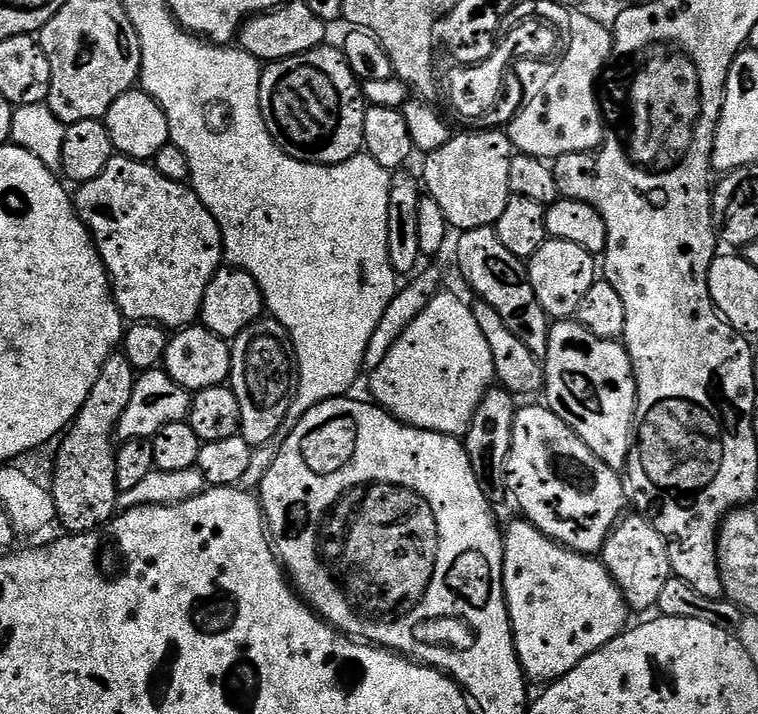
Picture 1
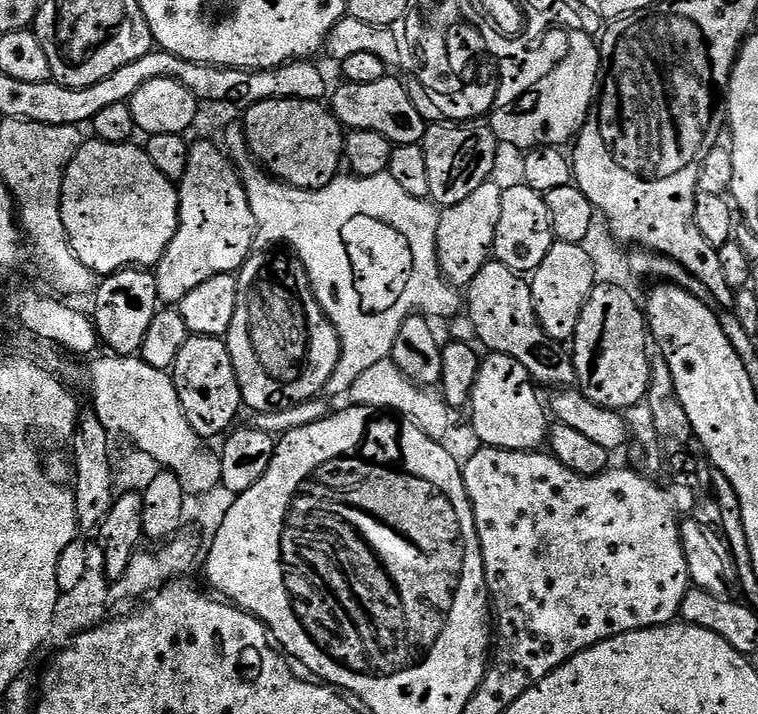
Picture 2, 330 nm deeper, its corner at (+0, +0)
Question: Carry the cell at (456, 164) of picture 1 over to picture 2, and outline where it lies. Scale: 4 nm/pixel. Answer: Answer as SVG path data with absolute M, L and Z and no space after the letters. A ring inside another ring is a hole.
M476 122L429 123L424 129L422 147L426 154L426 174L430 178L428 194L431 203L441 209L466 202L478 186L489 183L491 176L488 175L496 168L497 138L491 127L479 126Z

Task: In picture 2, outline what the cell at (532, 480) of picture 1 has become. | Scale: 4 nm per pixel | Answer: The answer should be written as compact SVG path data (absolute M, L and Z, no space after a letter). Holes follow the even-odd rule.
M501 352L485 355L472 391L472 428L481 445L505 448L511 452L530 452L547 441L550 416L540 405L540 396L532 375L514 358Z

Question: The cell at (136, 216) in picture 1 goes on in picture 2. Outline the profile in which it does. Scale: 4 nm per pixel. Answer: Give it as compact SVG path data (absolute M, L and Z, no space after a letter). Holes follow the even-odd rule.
M95 138L81 143L80 149L64 171L64 181L60 191L60 213L62 226L66 226L68 245L74 255L97 277L111 276L126 268L141 270L155 269L160 263L166 246L174 238L180 221L180 193L177 185L166 179L157 170L143 147L135 148L135 143L108 144Z

